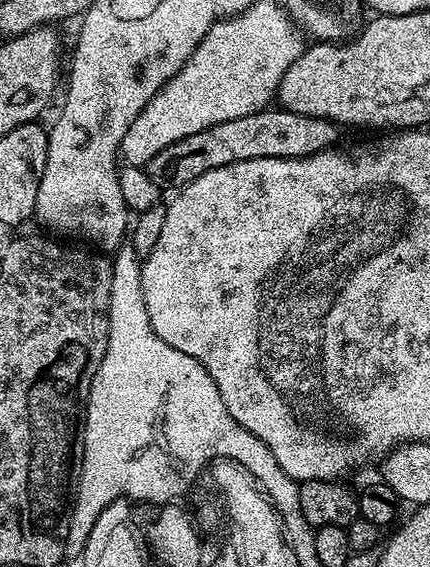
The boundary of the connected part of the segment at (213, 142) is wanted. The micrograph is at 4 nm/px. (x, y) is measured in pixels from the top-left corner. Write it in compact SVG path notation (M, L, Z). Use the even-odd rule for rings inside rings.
M268 107L253 115L229 119L205 131L197 131L197 135L189 135L189 139L181 139L165 147L165 151L153 155L153 159L149 159L145 168L160 187L172 185L172 190L178 191L184 185L193 183L193 179L205 175L205 171L229 167L229 163L241 163L245 159L308 157L323 149L332 148L338 142L335 140L338 139L339 133L340 126L331 121L301 115L282 107Z

